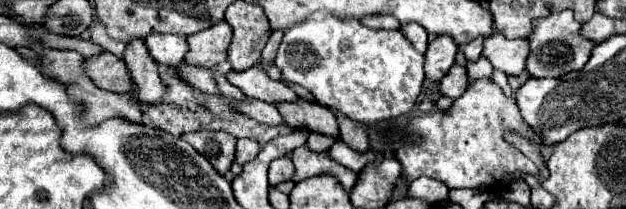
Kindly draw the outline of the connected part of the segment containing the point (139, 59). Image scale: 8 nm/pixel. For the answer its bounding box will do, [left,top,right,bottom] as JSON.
[123,38,165,104]

